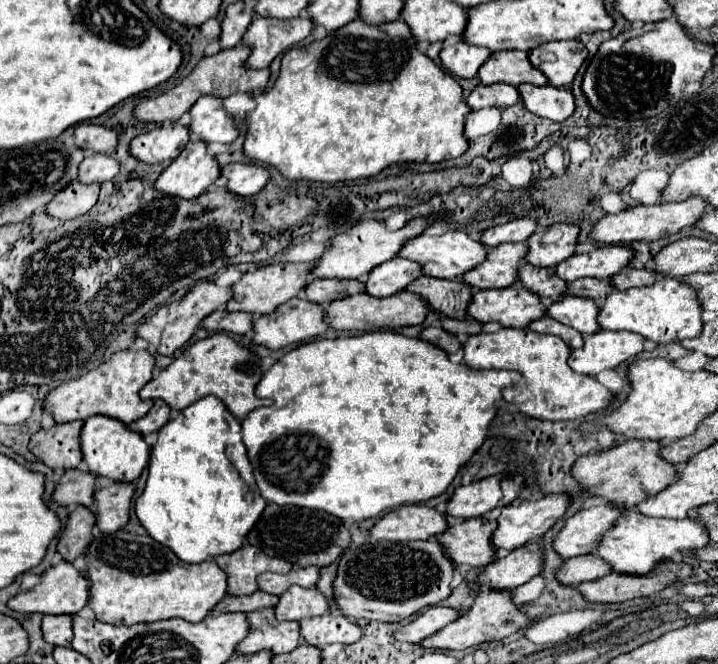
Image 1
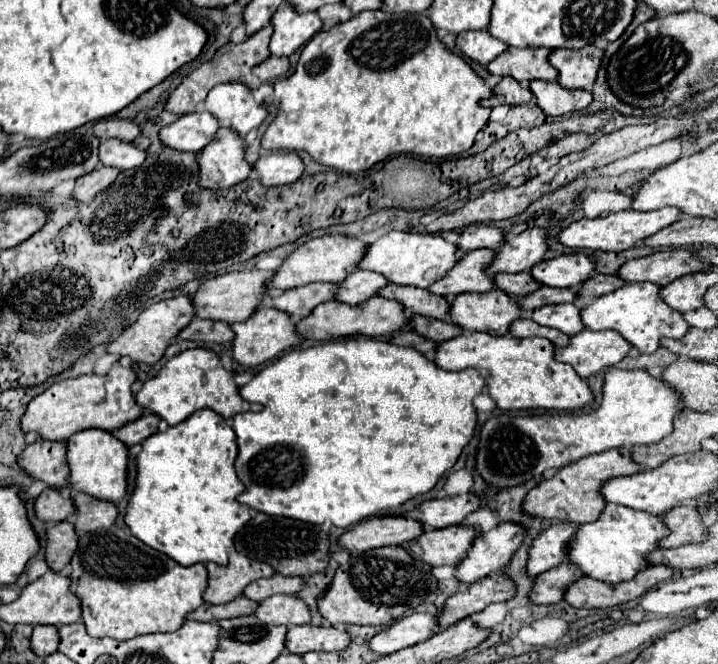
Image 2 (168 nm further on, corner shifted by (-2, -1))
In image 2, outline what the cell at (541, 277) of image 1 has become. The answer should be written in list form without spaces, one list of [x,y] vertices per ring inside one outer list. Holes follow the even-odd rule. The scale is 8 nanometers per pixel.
[[[501,273],[493,277],[495,287],[513,297],[525,297],[541,287],[541,283],[533,281],[529,273]]]

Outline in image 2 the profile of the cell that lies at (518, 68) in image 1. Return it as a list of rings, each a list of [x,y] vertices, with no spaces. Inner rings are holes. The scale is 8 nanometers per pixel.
[[[509,47],[503,51],[499,57],[495,57],[487,69],[493,75],[511,75],[517,81],[533,81],[533,79],[543,79],[543,81],[555,81],[557,79],[557,69],[549,63],[551,49],[547,47],[527,47],[527,49],[517,49]]]

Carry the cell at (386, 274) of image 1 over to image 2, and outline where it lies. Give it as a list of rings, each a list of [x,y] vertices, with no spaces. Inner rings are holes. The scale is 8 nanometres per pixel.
[[[355,269],[347,275],[347,279],[343,283],[339,283],[337,287],[337,295],[335,299],[347,305],[359,305],[363,301],[367,301],[369,297],[373,297],[377,293],[377,289],[385,287],[385,279],[381,279],[381,275],[377,273],[369,273],[369,271],[361,271]]]

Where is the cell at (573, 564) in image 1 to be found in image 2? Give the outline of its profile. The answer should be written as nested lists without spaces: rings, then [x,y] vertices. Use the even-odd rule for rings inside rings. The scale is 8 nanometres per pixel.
[[[561,563],[535,577],[535,583],[529,591],[529,601],[535,605],[555,605],[563,599],[563,591],[567,583],[573,583],[581,577],[583,575],[581,571],[577,571],[577,567],[569,567],[567,563]]]

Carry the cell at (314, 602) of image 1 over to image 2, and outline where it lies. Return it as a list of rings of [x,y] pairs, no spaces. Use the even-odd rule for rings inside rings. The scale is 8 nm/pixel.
[[[273,595],[257,605],[253,613],[265,625],[307,625],[311,613],[295,595]]]

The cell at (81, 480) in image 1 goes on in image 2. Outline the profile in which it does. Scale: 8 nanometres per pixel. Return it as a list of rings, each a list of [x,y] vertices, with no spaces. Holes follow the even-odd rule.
[[[43,489],[35,499],[35,517],[49,523],[71,521],[73,519],[73,503],[69,503],[69,493],[59,493],[57,489]]]

